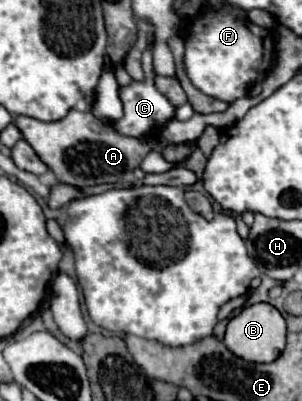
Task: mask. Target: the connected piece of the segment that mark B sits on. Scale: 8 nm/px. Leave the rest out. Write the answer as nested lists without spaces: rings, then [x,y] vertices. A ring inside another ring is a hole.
[[[272,304],[246,306],[238,316],[228,322],[224,344],[248,362],[274,362],[286,346],[286,320]]]

